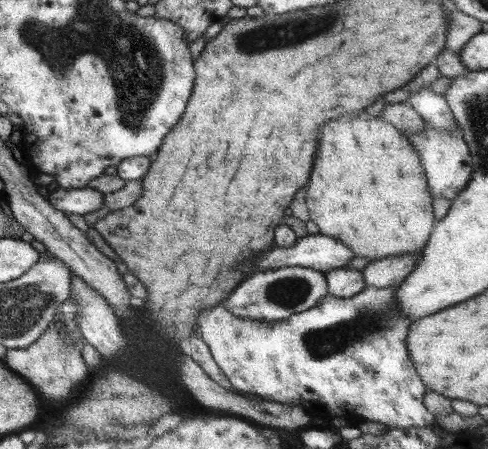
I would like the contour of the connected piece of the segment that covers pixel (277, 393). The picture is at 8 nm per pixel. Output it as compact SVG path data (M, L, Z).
M367 285L349 298L327 294L315 307L273 323L235 316L219 304L199 311L198 333L239 394L255 394L263 400L301 407L312 418L357 416L359 420L380 422L388 428L424 428L433 425L435 417L423 404L428 388L407 350L406 338L412 321L397 312L395 289Z

